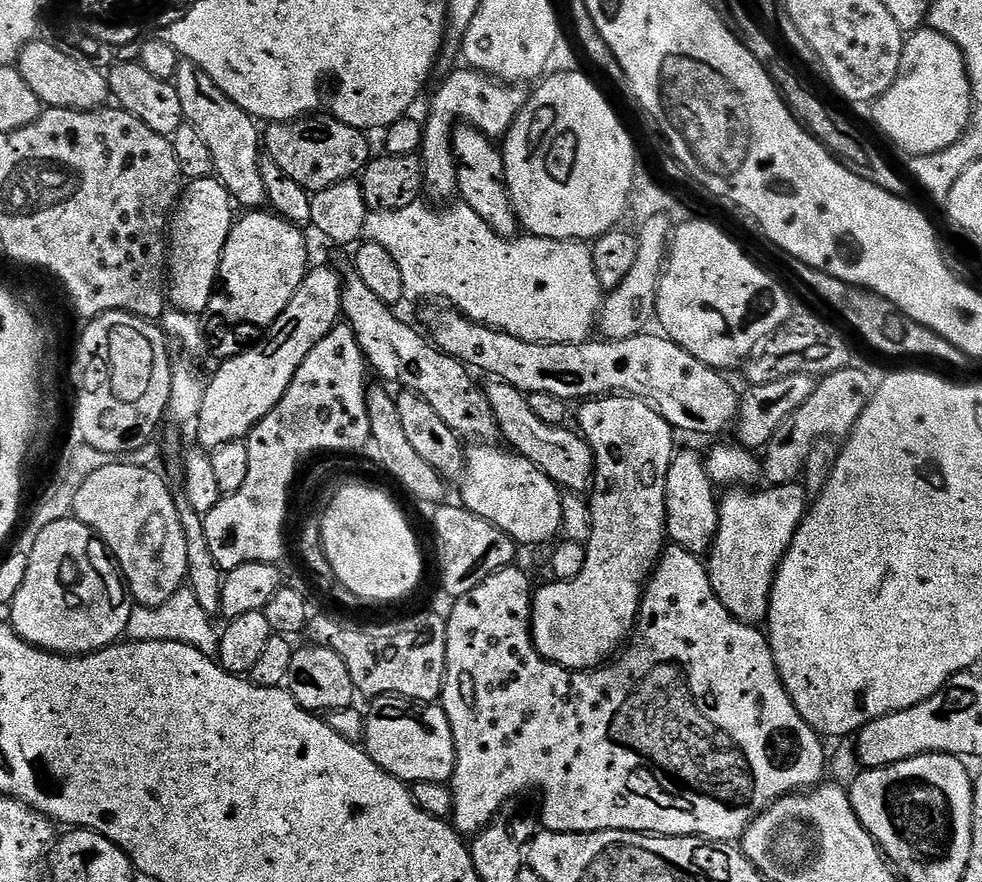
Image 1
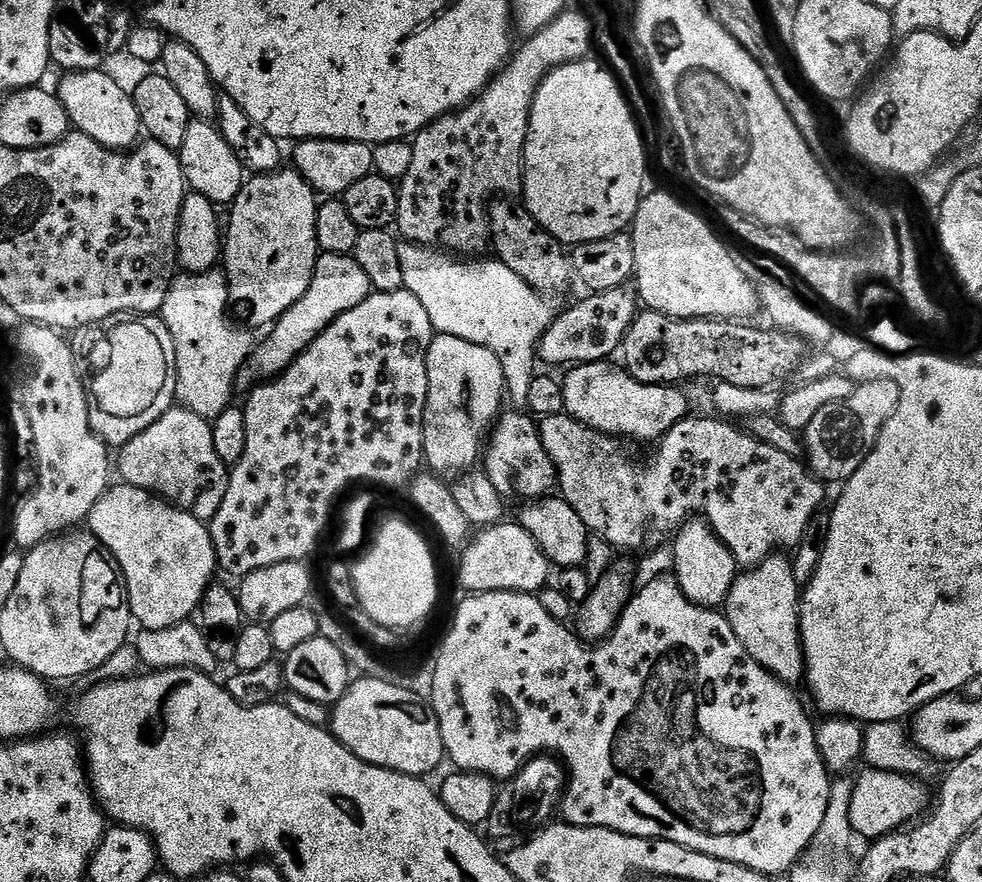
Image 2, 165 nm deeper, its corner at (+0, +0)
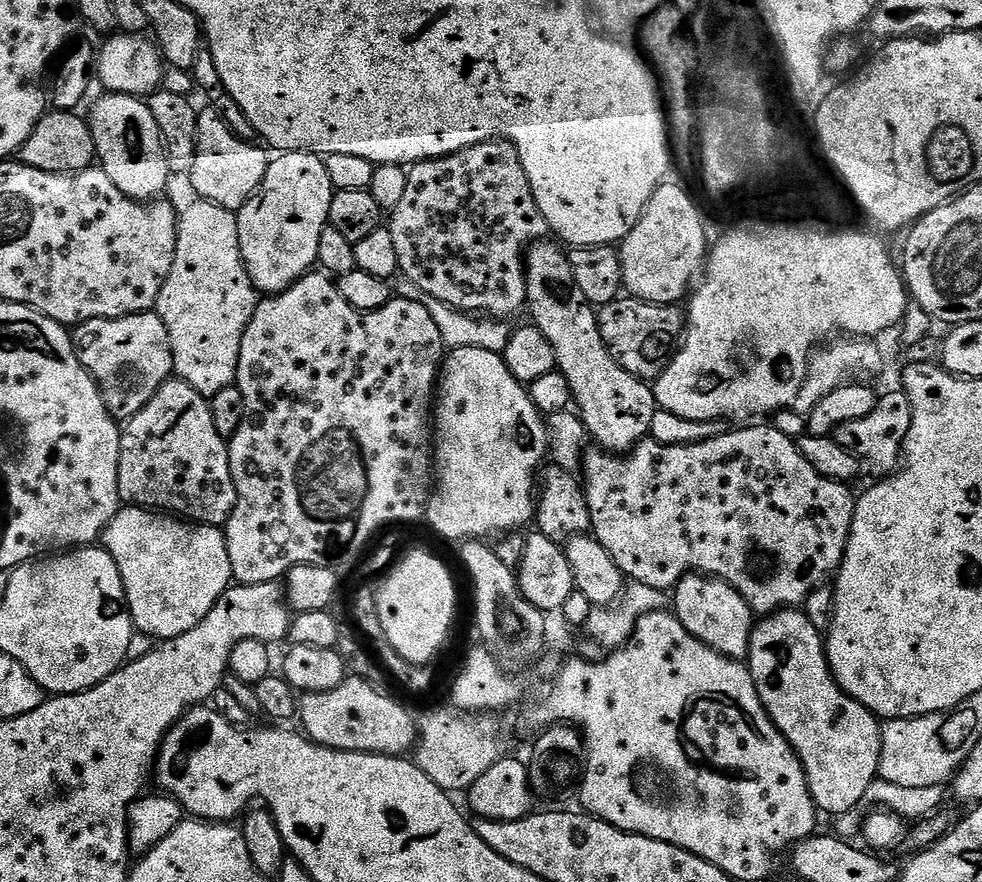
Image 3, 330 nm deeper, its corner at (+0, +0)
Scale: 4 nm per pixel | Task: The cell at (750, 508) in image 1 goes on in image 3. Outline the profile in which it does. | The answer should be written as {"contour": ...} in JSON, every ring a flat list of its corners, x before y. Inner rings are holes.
{"contour":[[786,608,765,615,761,620,764,621,761,624,759,621,752,629,746,667,752,673,762,706,802,762,808,789,817,809,821,813,829,812,832,818,859,809,864,804,866,790,877,780,880,771,881,721,873,712,866,710,866,706,840,689,828,664,825,637,814,628,803,610]]}

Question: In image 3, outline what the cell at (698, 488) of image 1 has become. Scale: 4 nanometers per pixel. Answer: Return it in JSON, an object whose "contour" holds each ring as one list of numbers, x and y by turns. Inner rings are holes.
{"contour":[[689,574,678,581,671,593,671,607,682,626,686,626,686,630,690,630,690,634,694,634,698,642,710,646,718,654,728,656,731,660,743,661,747,657,754,613,746,598,742,598,742,594,734,590,734,586,714,576]]}

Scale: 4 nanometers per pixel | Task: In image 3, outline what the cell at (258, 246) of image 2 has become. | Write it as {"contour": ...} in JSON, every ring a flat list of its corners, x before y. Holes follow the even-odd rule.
{"contour":[[282,152,269,159,266,178,260,183,259,190,248,199,246,206,242,206,236,213,242,262,257,293,284,292,295,280,301,280,313,271,318,261,318,242,322,238,322,230,328,227,333,191,330,174,321,157,309,152]]}

